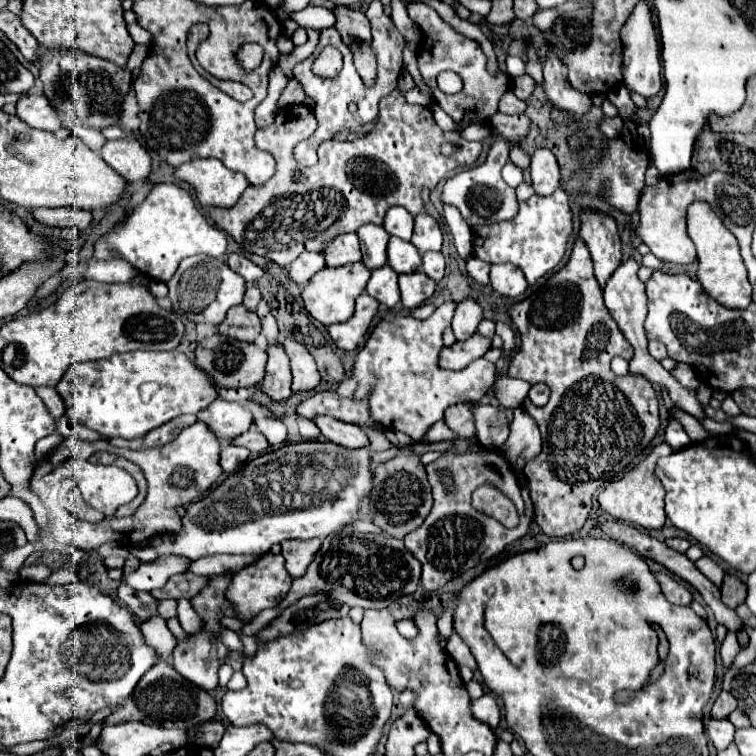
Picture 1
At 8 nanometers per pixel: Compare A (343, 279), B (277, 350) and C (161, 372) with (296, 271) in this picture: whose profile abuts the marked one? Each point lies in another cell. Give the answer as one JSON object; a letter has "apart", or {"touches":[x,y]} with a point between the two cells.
{"A":{"touches":[312,276]},"B":"apart","C":"apart"}

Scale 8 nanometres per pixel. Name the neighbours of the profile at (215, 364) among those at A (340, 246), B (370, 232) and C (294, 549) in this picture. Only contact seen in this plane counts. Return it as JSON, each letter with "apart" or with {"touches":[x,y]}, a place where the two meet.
{"A":"apart","B":"apart","C":"apart"}

